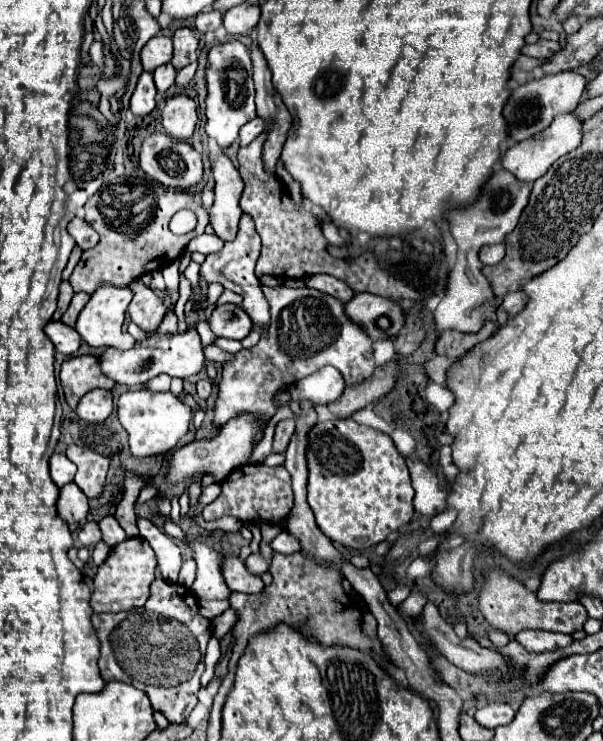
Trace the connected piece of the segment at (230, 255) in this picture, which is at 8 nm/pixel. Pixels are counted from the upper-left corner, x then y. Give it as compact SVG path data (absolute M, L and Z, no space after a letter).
M243 212L241 222L239 222L239 232L237 232L235 240L225 242L225 246L217 254L207 256L207 260L201 264L201 278L207 284L221 282L227 290L241 294L243 296L243 304L241 304L243 310L251 316L251 320L255 324L261 324L263 328L267 328L269 304L267 304L267 300L261 292L261 282L255 276L255 262L259 258L259 250L261 250L261 240L259 240L259 234L255 230L255 222L247 212Z

